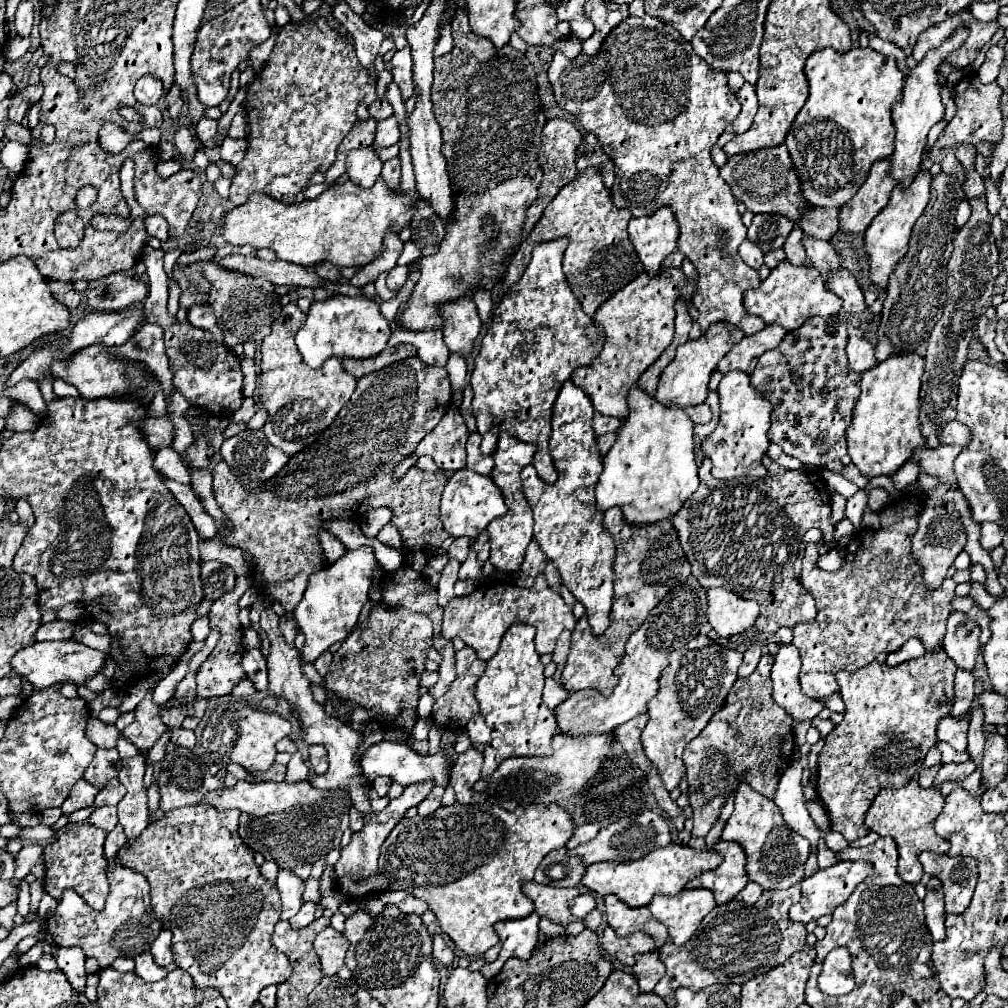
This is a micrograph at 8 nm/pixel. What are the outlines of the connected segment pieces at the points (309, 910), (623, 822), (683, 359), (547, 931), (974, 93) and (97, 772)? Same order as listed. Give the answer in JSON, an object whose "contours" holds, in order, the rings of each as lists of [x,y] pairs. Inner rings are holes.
{"contours":[[[[302,903],[300,911],[290,919],[290,925],[292,925],[294,929],[308,927],[308,925],[314,921],[314,911],[316,911],[316,905],[314,905],[314,903]]],[[[648,811],[648,813],[638,817],[638,823],[632,817],[624,817],[616,823],[600,829],[596,839],[592,839],[590,843],[582,843],[580,847],[576,847],[568,853],[582,857],[582,863],[586,863],[586,865],[600,863],[600,861],[618,861],[620,863],[620,861],[628,861],[628,859],[640,859],[640,857],[648,855],[652,849],[664,847],[668,843],[672,843],[668,821],[662,815]]],[[[714,323],[708,327],[708,331],[704,335],[700,335],[698,339],[686,341],[684,345],[680,345],[676,349],[676,357],[674,361],[662,371],[660,375],[660,383],[656,389],[656,401],[664,403],[664,405],[678,405],[678,407],[686,407],[686,405],[700,405],[706,401],[708,395],[708,381],[710,381],[710,373],[714,371],[714,367],[718,365],[718,361],[736,345],[740,343],[744,337],[744,333],[740,333],[732,323]]],[[[540,919],[540,933],[544,937],[558,937],[558,935],[564,935],[564,927],[552,923],[550,919]]],[[[968,73],[960,79],[960,83],[954,87],[954,103],[956,103],[956,115],[944,129],[944,133],[938,137],[934,147],[930,149],[930,157],[940,163],[938,155],[942,149],[952,149],[958,143],[966,145],[978,145],[978,143],[998,143],[1002,139],[1002,111],[1000,111],[1000,97],[1002,89],[998,83],[982,85],[980,79],[976,79],[976,73]]],[[[98,749],[90,767],[84,771],[84,779],[94,785],[96,789],[102,789],[110,779],[118,777],[120,773],[120,757],[116,749]]]]}

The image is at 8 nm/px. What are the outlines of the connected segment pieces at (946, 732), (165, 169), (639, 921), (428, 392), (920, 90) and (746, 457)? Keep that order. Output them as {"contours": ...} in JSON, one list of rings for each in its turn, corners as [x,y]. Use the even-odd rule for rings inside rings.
{"contours":[[[[946,717],[938,725],[938,741],[944,741],[952,745],[956,751],[966,751],[968,741],[968,717],[956,719],[956,717]]],[[[172,159],[172,161],[162,161],[162,163],[158,165],[158,173],[160,173],[162,177],[170,177],[170,175],[178,173],[180,169],[182,169],[182,165],[180,165],[180,161],[176,161],[176,159]]],[[[606,895],[604,909],[606,909],[606,923],[616,931],[616,935],[628,937],[636,931],[642,931],[654,939],[656,949],[660,949],[666,943],[668,929],[652,917],[648,907],[632,909],[626,903],[622,903],[616,895]]],[[[410,357],[406,361],[394,363],[390,367],[360,377],[352,399],[342,407],[336,421],[328,427],[328,431],[324,431],[320,441],[314,443],[310,449],[294,455],[288,461],[288,465],[282,469],[282,473],[276,475],[266,485],[262,485],[258,491],[246,493],[246,489],[228,471],[228,465],[224,461],[216,465],[212,473],[216,501],[234,525],[234,531],[224,541],[234,547],[240,547],[242,551],[254,557],[254,567],[256,571],[260,571],[268,587],[266,593],[278,599],[286,609],[288,619],[280,623],[280,629],[284,631],[288,643],[294,641],[298,631],[296,621],[292,617],[292,609],[300,603],[308,577],[318,569],[322,569],[324,551],[318,541],[318,531],[322,529],[320,519],[340,517],[360,523],[360,519],[364,519],[364,513],[368,509],[386,505],[392,511],[392,525],[396,525],[398,531],[402,533],[406,551],[416,551],[416,549],[428,551],[430,547],[440,547],[442,541],[448,537],[438,517],[440,495],[448,481],[444,473],[430,473],[412,467],[404,475],[404,479],[394,481],[392,477],[394,475],[392,469],[404,457],[414,453],[416,445],[424,439],[424,435],[430,433],[436,427],[436,423],[442,419],[448,405],[450,405],[450,381],[446,379],[446,375],[440,375],[440,371],[430,369],[418,357]]],[[[960,27],[948,37],[948,41],[944,41],[940,45],[940,49],[928,51],[924,61],[920,61],[912,69],[910,77],[906,79],[904,99],[892,107],[896,139],[894,139],[894,155],[892,155],[888,173],[890,173],[892,179],[896,179],[902,185],[902,189],[908,187],[914,181],[914,177],[920,173],[920,159],[922,159],[922,153],[924,153],[924,147],[926,147],[928,131],[932,129],[932,125],[936,125],[938,121],[944,119],[944,105],[940,101],[940,85],[938,85],[938,71],[936,69],[938,69],[940,63],[944,63],[948,53],[952,53],[956,47],[960,47],[964,43],[966,37],[968,37],[968,29]]],[[[742,371],[726,373],[718,387],[720,397],[720,421],[718,427],[702,439],[702,455],[712,461],[712,477],[716,479],[732,479],[742,475],[764,477],[768,475],[762,465],[762,457],[770,447],[768,429],[770,429],[770,413],[772,405],[756,393],[750,383],[750,377]]]]}

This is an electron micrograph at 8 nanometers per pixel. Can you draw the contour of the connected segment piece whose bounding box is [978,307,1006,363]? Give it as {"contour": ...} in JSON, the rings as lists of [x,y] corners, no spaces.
{"contour":[[[990,307],[990,309],[986,311],[986,315],[982,315],[982,317],[980,317],[980,321],[978,321],[978,339],[980,339],[980,343],[986,347],[986,351],[988,351],[990,359],[992,359],[994,363],[1004,363],[1004,361],[1006,361],[1006,359],[1004,359],[1004,355],[1002,355],[1002,353],[998,351],[998,347],[994,345],[996,323],[998,323],[996,309],[994,309],[994,307]]]}

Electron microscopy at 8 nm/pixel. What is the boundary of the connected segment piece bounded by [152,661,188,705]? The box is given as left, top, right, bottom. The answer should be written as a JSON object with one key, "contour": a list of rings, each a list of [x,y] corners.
{"contour":[[[178,663],[172,671],[170,671],[170,675],[166,675],[158,685],[156,685],[156,689],[154,689],[154,703],[158,703],[158,705],[164,705],[168,699],[172,699],[174,697],[174,693],[176,693],[176,687],[178,687],[178,683],[184,679],[184,675],[188,673],[188,663]]]}

